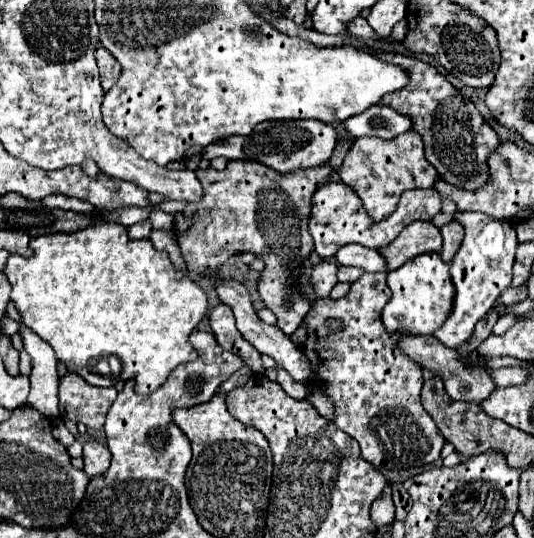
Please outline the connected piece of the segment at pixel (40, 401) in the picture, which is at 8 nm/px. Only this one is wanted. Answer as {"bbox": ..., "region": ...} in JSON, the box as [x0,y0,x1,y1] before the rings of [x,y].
{"bbox":[18,327,58,419],"region":[[[28,327],[18,329],[22,335],[22,343],[26,353],[32,357],[32,373],[30,373],[30,395],[28,403],[38,409],[48,419],[58,417],[58,371],[56,371],[56,355],[52,347],[42,341],[42,337],[34,335]]]}

